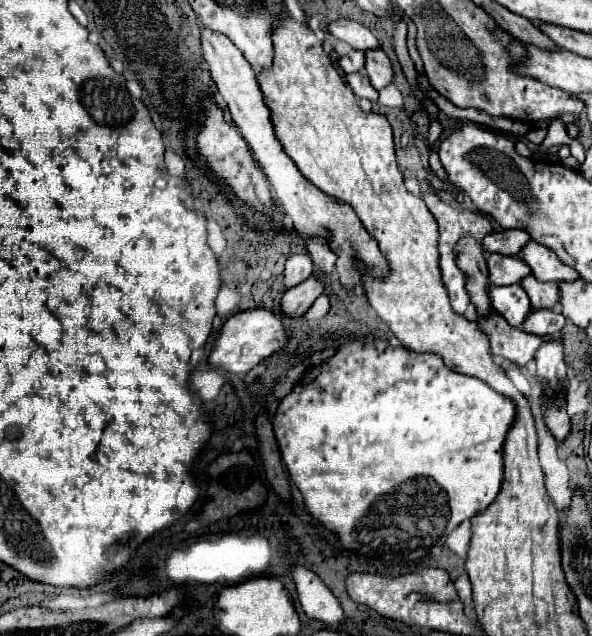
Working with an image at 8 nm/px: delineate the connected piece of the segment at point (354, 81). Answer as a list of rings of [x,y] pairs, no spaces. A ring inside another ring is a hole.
[[[353,72],[353,74],[347,74],[345,78],[347,78],[347,82],[351,84],[355,96],[367,98],[367,100],[371,100],[371,102],[377,102],[377,90],[371,86],[371,82],[369,82],[369,78],[367,78],[365,74]]]

